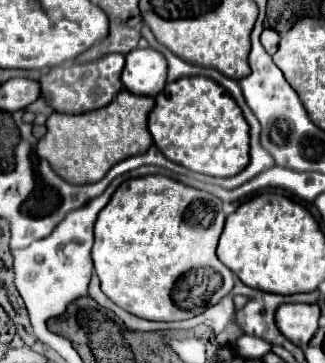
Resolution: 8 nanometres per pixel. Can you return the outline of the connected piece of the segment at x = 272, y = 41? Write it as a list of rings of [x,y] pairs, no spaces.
[[[264,29],[264,33],[262,33],[260,41],[262,41],[264,49],[266,49],[270,55],[274,55],[274,53],[276,53],[276,49],[278,49],[280,37],[278,37],[278,33],[276,33],[274,29]]]

